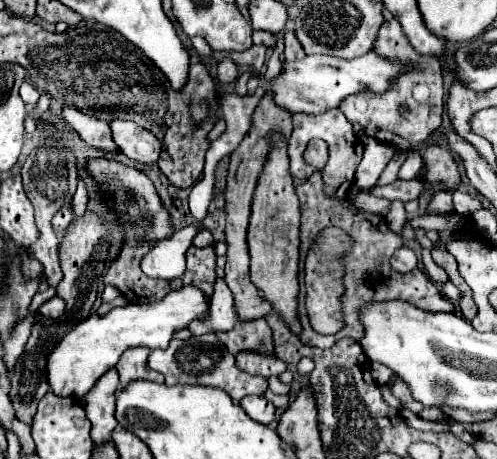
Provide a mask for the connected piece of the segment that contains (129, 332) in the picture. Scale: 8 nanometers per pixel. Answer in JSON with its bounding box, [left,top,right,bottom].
[46,287,208,399]

